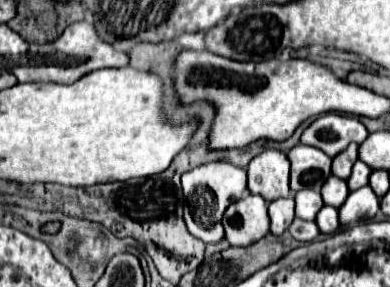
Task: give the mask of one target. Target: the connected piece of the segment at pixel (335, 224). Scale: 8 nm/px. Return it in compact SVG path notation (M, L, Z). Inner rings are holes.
M323 206L317 214L317 226L323 234L335 234L339 228L339 218L337 218L337 208L333 206Z

